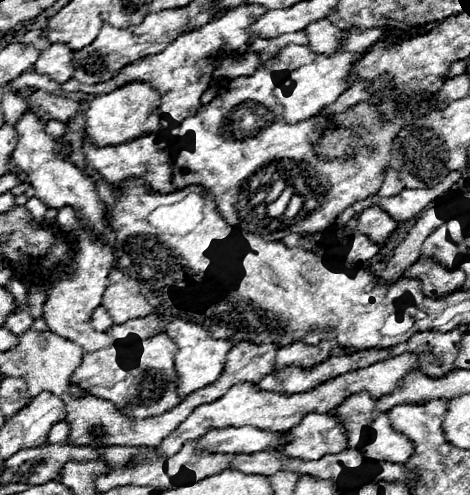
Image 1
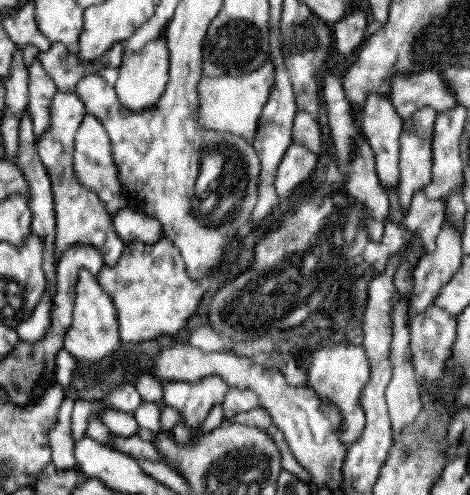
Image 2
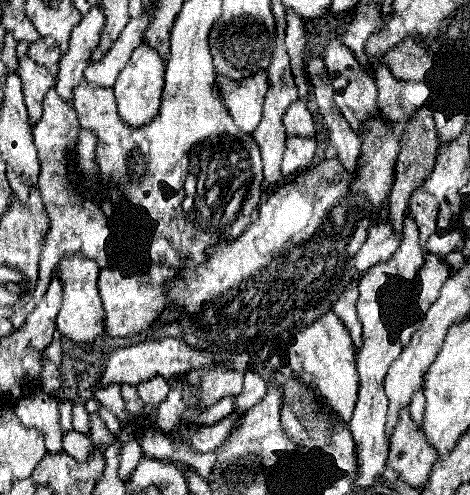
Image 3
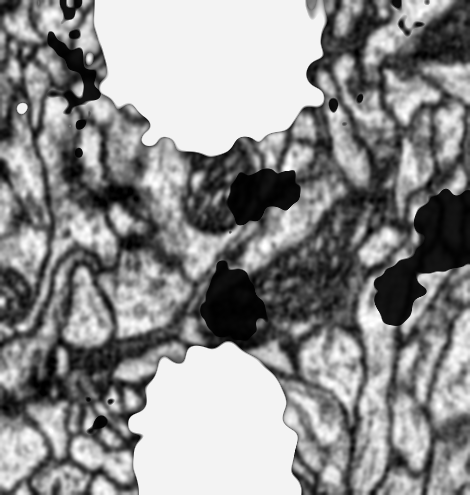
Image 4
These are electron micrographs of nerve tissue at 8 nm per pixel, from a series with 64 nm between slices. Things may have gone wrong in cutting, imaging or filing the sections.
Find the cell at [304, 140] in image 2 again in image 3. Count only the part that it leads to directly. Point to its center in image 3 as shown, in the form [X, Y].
[297, 120]

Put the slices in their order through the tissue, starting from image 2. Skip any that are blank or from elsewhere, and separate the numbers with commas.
2, 4, 3, 1

